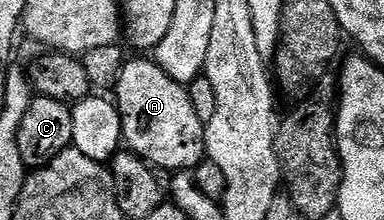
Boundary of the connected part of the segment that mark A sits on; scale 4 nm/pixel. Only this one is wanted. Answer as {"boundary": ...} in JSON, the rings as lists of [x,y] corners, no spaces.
{"boundary":[[[134,58],[138,59],[123,62],[116,84],[116,106],[122,118],[125,146],[155,169],[169,173],[189,172],[189,167],[207,158],[206,124],[196,117],[189,90],[183,84],[172,81],[172,77],[149,58]]]}

